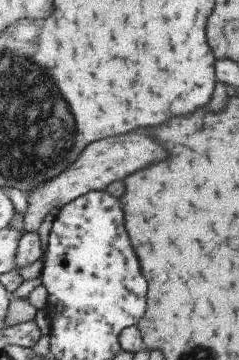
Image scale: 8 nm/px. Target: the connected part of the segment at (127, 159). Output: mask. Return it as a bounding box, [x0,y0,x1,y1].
[21,134,163,232]

